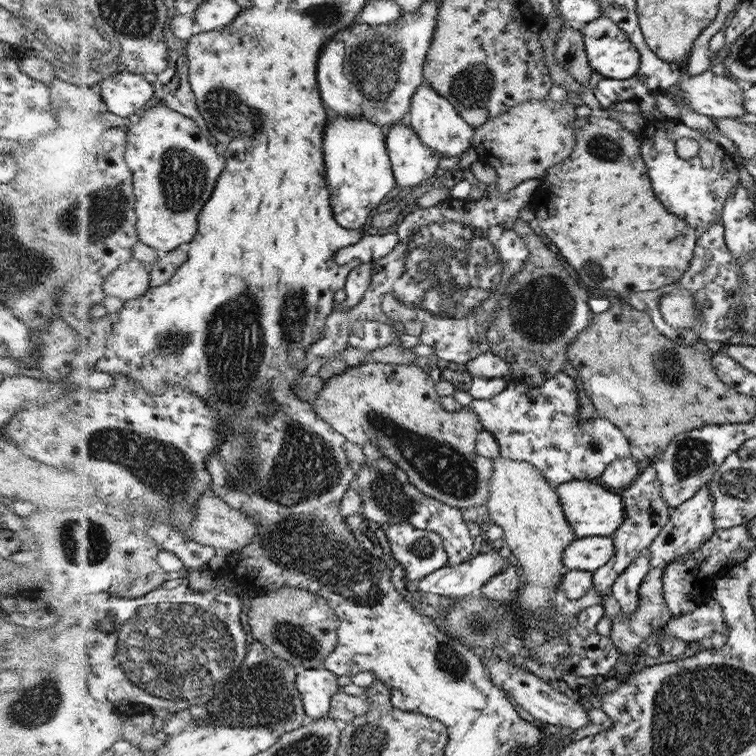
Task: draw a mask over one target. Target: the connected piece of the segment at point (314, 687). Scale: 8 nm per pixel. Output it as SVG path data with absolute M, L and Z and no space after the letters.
M324 668L301 669L297 672L297 687L304 698L307 714L313 719L326 719L332 698L339 691L337 675Z

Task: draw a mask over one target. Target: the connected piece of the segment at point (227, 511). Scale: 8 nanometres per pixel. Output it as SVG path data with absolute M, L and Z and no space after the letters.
M214 489L206 491L198 501L195 517L192 526L186 528L185 534L200 544L212 545L227 552L246 548L254 539L257 539L258 531L260 531L260 527L251 516L220 498Z

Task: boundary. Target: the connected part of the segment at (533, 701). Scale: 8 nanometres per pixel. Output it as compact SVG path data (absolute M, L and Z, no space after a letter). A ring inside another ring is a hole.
M494 654L488 661L485 660L483 663L488 668L487 673L491 681L500 690L508 692L515 702L528 711L538 722L565 727L570 733L576 732L590 723L587 706L576 695L567 696L564 693L560 693L560 691L551 687L549 683L543 681L540 677L534 675L534 673L516 667L513 659L504 661Z

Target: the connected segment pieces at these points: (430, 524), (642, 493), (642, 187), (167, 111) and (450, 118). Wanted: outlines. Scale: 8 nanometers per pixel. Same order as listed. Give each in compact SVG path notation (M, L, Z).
M384 455L378 461L366 458L364 465L358 469L358 490L362 497L362 512L364 520L376 522L385 529L400 522L408 522L414 528L434 531L444 539L445 551L449 555L447 562L450 566L456 566L466 560L472 552L472 537L468 532L468 526L462 518L462 511L456 507L448 506L438 499L430 498L430 495L422 494L416 486L409 481L408 475L399 466L396 466Z
M652 463L642 470L640 476L637 476L637 480L628 489L619 493L625 503L626 520L622 522L622 526L617 528L616 532L610 535L615 546L612 558L604 566L597 568L593 572L593 586L600 592L602 599L611 592L616 577L621 572L624 572L624 569L628 568L628 565L644 549L649 548L662 527L668 524L670 520L669 514L673 510L669 508L661 497L661 482L657 479L657 472Z
M588 116L575 121L577 144L571 155L541 177L532 209L544 234L566 254L584 286L620 294L644 292L674 284L692 265L698 236L695 228L670 214L654 196L648 166L641 154L642 140L614 119Z
M169 106L149 108L152 110L143 111L139 123L130 127L127 161L135 178L141 241L165 255L178 250L183 244L195 241L201 222L201 212L213 197L218 180L221 180L226 170L227 160L221 151L218 152L220 145L214 146L210 142L206 131L194 118L184 116Z
M423 82L417 92L413 94L412 104L408 111L408 120L410 120L410 127L419 134L427 147L446 157L460 155L463 151L471 148L475 128L460 116L460 113L446 98L438 94L426 82Z

